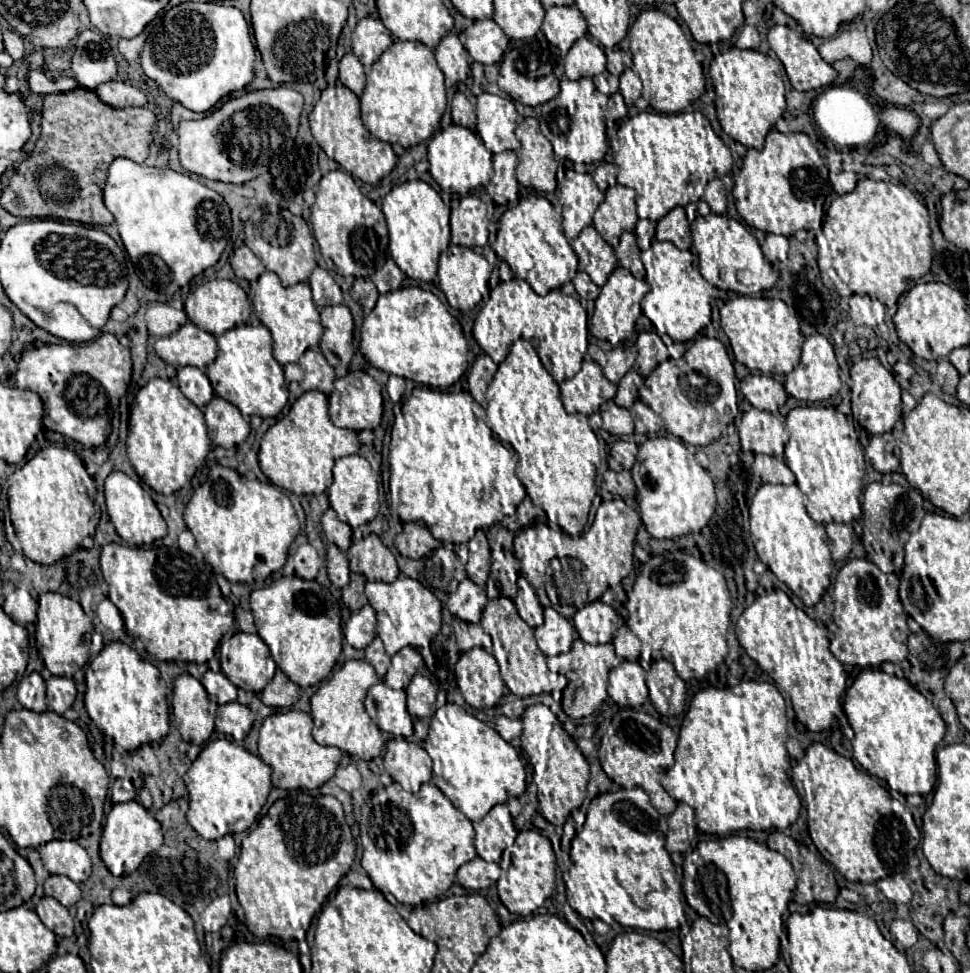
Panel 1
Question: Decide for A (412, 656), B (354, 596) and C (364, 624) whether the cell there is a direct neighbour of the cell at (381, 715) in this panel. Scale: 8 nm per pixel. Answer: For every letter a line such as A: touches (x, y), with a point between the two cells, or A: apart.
A: touches (392, 687)
B: apart
C: apart

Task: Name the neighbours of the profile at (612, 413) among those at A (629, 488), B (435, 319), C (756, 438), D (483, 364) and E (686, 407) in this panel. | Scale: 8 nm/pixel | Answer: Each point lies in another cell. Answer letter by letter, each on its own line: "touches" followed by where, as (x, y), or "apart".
A: apart
B: apart
C: apart
D: apart
E: apart

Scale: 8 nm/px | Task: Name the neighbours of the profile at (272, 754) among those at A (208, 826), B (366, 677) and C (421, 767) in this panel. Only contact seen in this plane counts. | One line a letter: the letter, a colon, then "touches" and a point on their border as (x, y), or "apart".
A: touches (269, 766)
B: touches (319, 743)
C: apart

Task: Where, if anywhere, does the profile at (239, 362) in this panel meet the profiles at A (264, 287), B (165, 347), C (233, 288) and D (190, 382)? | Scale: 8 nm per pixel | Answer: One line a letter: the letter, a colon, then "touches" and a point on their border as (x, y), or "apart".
A: touches (272, 341)
B: touches (216, 354)
C: touches (233, 327)
D: touches (210, 382)

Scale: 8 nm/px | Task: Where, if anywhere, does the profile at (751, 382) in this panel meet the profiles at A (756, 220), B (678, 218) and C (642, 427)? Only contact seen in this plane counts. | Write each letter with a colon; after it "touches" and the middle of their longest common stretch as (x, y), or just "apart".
A: apart
B: apart
C: apart

